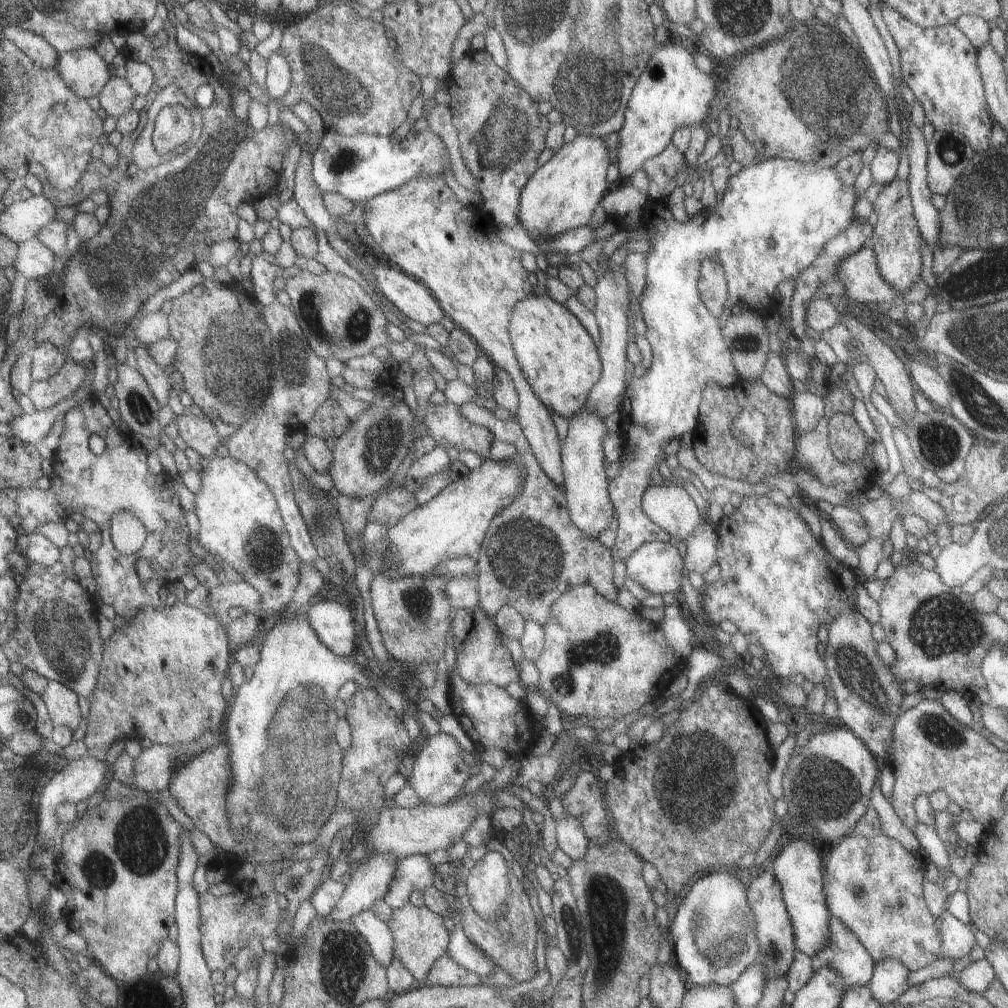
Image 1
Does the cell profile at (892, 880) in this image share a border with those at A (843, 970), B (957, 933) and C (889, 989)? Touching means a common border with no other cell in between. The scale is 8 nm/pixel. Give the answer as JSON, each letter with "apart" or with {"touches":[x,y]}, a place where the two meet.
{"A":{"touches":[854,937]},"B":{"touches":[939,944]},"C":{"touches":[894,961]}}

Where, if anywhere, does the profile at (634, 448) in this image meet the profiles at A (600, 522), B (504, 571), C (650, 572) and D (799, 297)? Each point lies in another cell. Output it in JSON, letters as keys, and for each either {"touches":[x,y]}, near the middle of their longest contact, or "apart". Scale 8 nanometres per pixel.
{"A":{"touches":[610,504]},"B":{"touches":[610,554]},"C":{"touches":[643,543]},"D":{"touches":[822,247]}}

